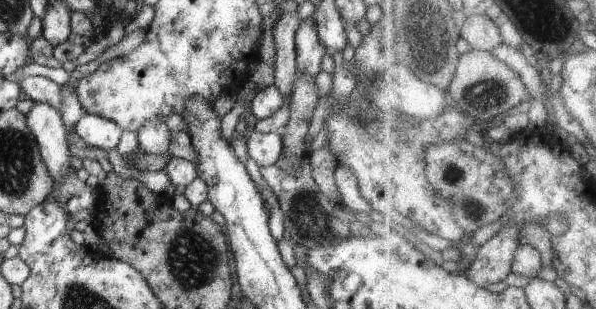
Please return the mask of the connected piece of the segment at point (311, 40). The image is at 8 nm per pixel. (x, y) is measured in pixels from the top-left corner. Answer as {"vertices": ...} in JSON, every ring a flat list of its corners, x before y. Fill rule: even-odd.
{"vertices":[[312,17,301,20,294,40,299,73,314,78,321,71,321,59,325,55,326,49,319,39]]}

